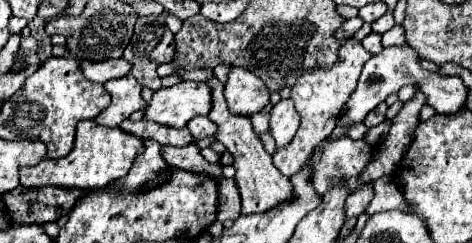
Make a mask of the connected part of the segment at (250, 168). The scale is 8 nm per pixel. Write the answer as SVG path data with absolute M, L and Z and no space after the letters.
M212 77L208 81L208 85L212 87L212 111L210 111L208 117L218 125L216 139L220 143L224 143L224 147L234 155L236 183L238 183L240 197L242 197L242 215L270 211L278 203L288 203L288 199L292 199L292 183L290 183L290 177L280 175L280 171L272 165L272 157L264 151L262 141L254 133L252 123L250 123L250 117L236 117L236 115L232 115L228 111L226 99L222 95L224 85L218 79Z

